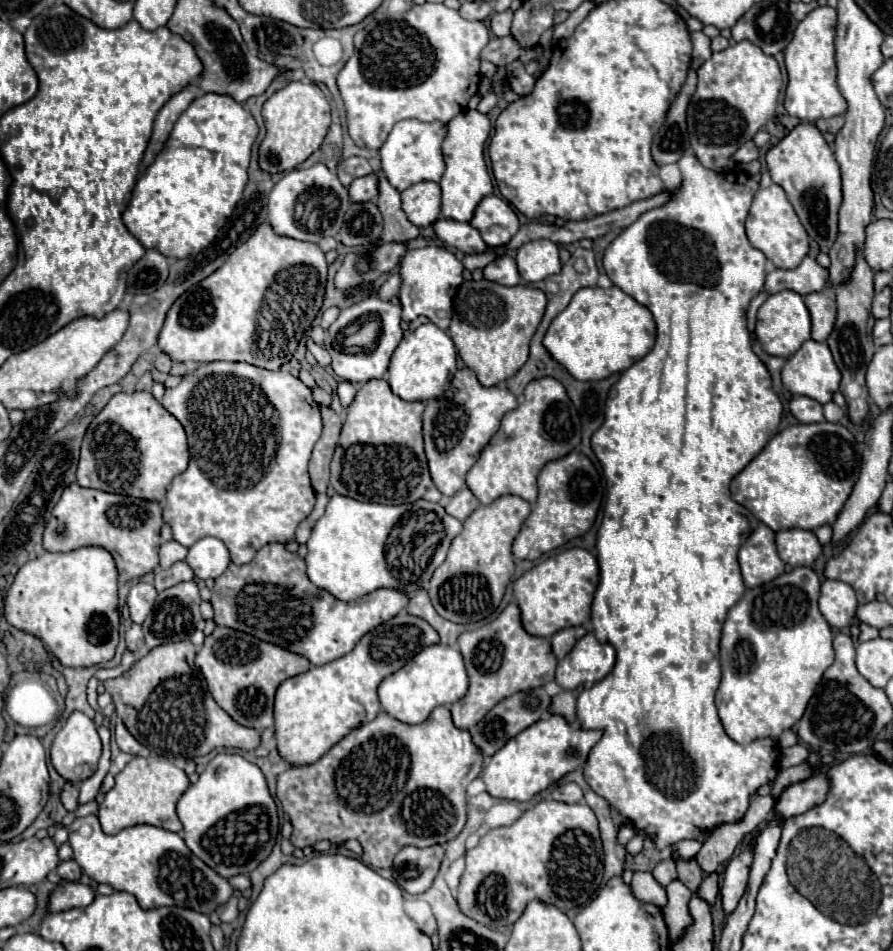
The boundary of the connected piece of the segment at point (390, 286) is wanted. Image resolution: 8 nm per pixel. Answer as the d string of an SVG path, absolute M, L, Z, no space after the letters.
M391 272L391 274L385 278L385 282L377 288L377 296L379 296L381 300L391 300L393 296L399 294L399 284L401 284L399 274L397 274L397 272Z

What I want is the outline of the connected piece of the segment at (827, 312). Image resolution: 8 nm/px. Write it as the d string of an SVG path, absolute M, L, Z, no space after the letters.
M815 292L805 296L805 306L811 314L811 338L817 342L825 342L833 330L837 304L833 296L825 292Z

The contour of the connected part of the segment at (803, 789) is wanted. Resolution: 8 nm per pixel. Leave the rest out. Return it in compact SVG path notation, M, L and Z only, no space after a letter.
M825 774L811 776L803 782L789 786L781 794L781 798L777 798L775 812L781 814L783 820L797 816L797 814L803 814L805 810L813 808L817 802L823 802L827 790L829 790L829 782L827 782Z

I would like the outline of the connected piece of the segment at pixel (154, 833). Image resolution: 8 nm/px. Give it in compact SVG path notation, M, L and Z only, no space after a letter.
M91 814L77 818L69 826L69 844L73 846L75 862L91 880L105 882L115 890L133 894L143 910L179 906L209 916L217 908L225 908L233 896L233 886L227 878L201 862L185 846L179 834L157 826L141 824L125 828L115 836L107 836L99 826L97 816Z

